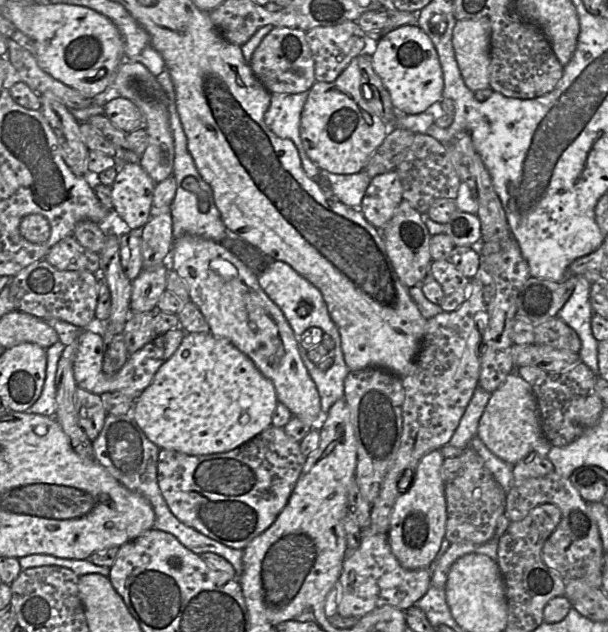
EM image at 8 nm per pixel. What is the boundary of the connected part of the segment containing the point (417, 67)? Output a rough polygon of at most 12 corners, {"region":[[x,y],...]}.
{"region":[[400,26],[371,49],[399,114],[443,99],[430,38]]}

